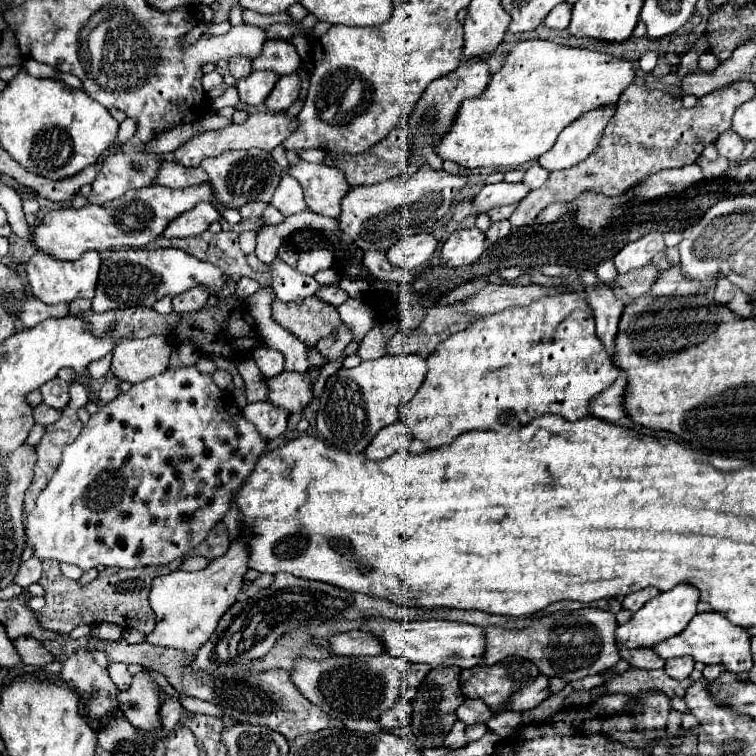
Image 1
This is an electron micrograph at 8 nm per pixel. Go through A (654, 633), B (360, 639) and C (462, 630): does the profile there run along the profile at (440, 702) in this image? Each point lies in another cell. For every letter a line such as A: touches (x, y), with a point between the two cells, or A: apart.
A: apart
B: apart
C: touches (446, 665)

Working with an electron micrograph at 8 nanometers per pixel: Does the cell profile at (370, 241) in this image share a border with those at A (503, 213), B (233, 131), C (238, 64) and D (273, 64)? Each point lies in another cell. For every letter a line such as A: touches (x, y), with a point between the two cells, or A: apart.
A: apart
B: apart
C: apart
D: apart

